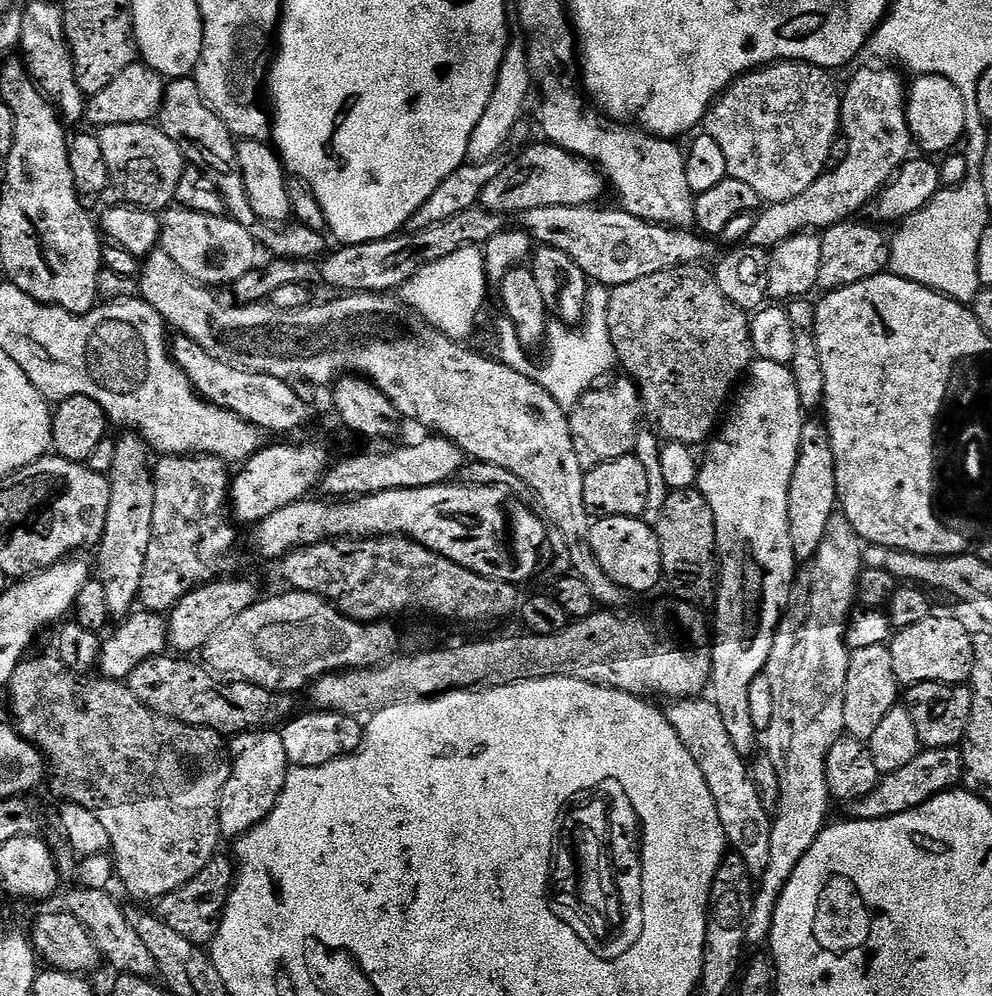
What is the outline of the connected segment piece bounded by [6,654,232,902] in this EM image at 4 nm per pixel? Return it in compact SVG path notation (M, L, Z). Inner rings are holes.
M56 654L51 656L32 656L21 660L20 665L14 670L10 682L6 686L8 700L12 703L12 716L14 727L22 738L26 738L37 750L44 753L47 767L50 769L50 784L52 780L52 792L56 796L61 796L61 801L86 806L98 822L102 822L102 827L106 829L106 834L110 834L112 843L110 852L114 857L116 866L116 876L124 883L124 888L132 896L137 896L140 900L155 902L161 900L166 894L186 886L190 878L194 878L206 867L217 855L216 848L222 841L220 830L220 803L222 802L222 790L232 773L232 758L229 745L225 737L212 729L199 728L198 726L184 725L180 721L171 720L168 717L159 716L154 710L148 709L131 692L129 685L124 682L117 682L112 679L97 678L89 684L79 675L70 671L60 657Z

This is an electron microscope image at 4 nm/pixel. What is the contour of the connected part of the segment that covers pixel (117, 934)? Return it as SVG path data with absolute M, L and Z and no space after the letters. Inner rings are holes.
M82 887L74 890L64 904L65 909L86 926L88 932L94 937L103 959L115 969L114 972L153 979L158 974L157 962L147 949L147 945L143 944L143 939L129 925L127 911L123 906L121 908L106 890L98 891Z

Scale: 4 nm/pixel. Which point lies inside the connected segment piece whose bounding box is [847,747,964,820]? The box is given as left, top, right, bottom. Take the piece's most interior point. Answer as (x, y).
(935, 770)

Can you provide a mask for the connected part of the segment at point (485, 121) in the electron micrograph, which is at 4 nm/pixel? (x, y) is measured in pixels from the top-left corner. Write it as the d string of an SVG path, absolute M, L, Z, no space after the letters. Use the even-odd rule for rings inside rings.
M516 30L508 37L508 47L504 49L504 57L498 70L498 78L494 86L494 94L490 94L490 102L482 118L478 118L478 126L474 126L474 134L470 134L468 160L483 162L499 157L504 143L512 136L524 107L528 104L528 95L534 92L530 66L528 65L528 39L523 32Z

